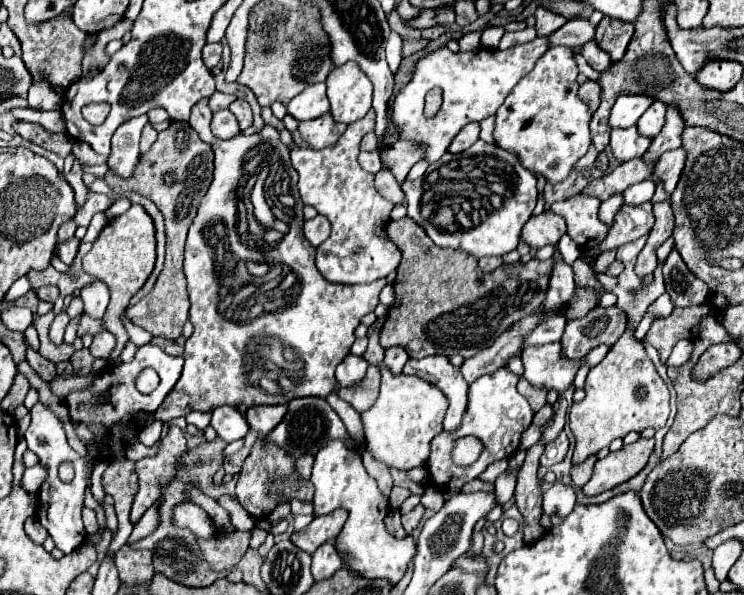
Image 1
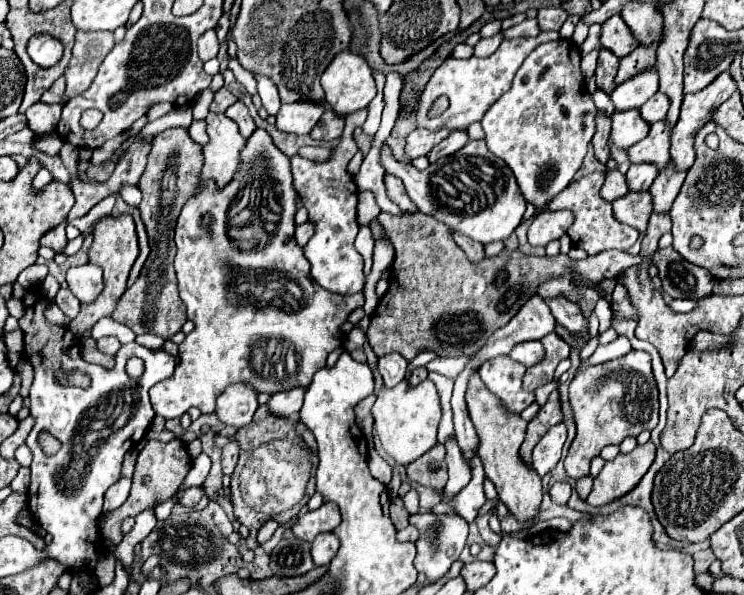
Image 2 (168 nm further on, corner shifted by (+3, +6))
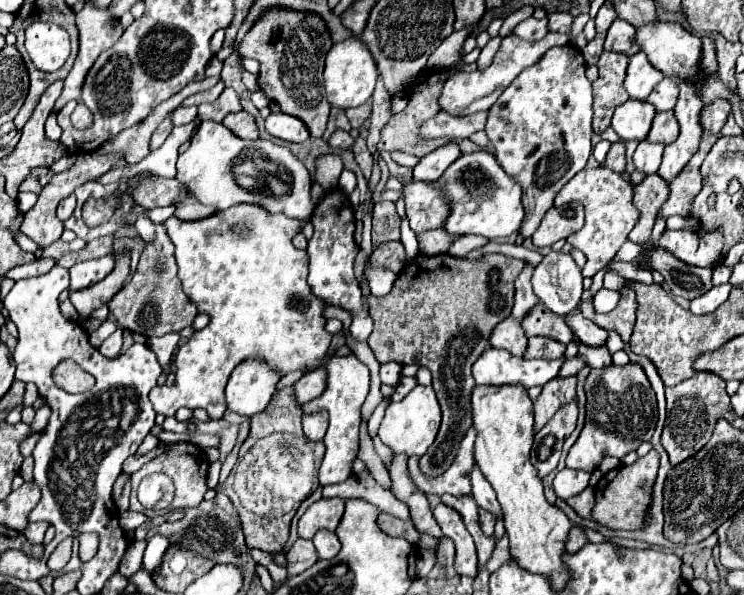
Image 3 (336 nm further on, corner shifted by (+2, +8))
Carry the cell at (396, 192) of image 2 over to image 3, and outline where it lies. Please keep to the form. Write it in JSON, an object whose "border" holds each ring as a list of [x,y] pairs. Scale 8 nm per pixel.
{"border":[[[410,181],[404,187],[404,203],[406,203],[406,217],[414,233],[444,227],[450,215],[450,203],[444,191],[430,187],[426,183]]]}

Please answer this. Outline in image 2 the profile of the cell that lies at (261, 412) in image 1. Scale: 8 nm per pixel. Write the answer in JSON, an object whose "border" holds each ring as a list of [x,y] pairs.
{"border":[[[291,389],[291,391],[275,393],[271,395],[267,407],[275,417],[291,417],[293,413],[301,409],[303,395],[305,395],[305,389]]]}

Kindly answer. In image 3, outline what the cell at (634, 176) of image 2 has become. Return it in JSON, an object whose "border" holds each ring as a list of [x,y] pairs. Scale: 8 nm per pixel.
{"border":[[[648,139],[640,141],[638,149],[634,153],[634,165],[636,165],[636,169],[642,171],[642,173],[646,173],[646,175],[656,173],[658,167],[660,167],[660,161],[662,161],[662,151],[664,151],[662,143],[650,143]]]}

